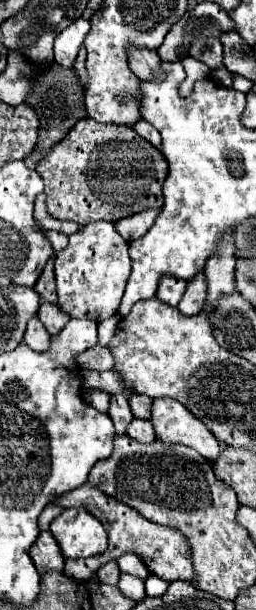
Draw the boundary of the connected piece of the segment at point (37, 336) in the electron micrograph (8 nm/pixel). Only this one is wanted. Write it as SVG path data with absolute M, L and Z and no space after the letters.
M33 317L29 323L27 323L27 331L25 331L25 339L23 343L29 345L33 351L47 351L49 349L49 333L43 329L41 321L37 317Z

